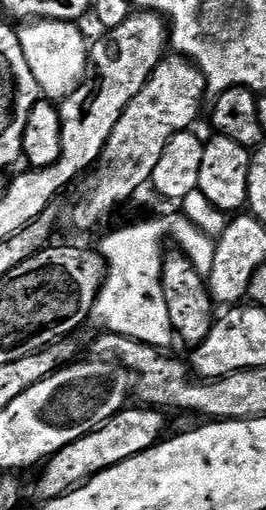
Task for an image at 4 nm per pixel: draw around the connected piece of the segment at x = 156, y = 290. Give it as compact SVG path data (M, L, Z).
M182 213L167 215L164 219L147 219L144 223L131 223L128 227L119 227L103 239L101 254L107 264L107 276L99 290L97 301L91 310L91 319L103 326L104 332L112 335L124 335L139 343L148 343L151 347L170 348L177 336L169 321L169 308L165 305L165 293L161 285L163 276L163 239L172 239L178 250L184 251L193 261L193 265L205 277L211 272L215 239Z

